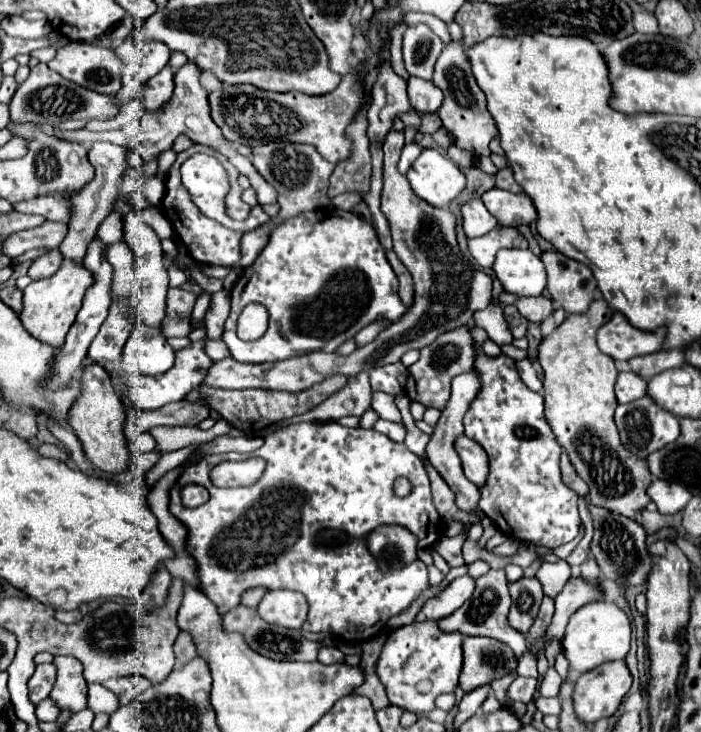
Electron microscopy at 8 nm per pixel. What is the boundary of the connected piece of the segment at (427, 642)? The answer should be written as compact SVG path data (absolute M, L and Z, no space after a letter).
M417 621L413 625L395 629L381 651L377 661L377 675L387 689L387 697L393 705L399 705L413 713L429 713L435 709L435 699L443 693L453 693L457 687L463 651L463 635L453 631L441 631L437 621Z

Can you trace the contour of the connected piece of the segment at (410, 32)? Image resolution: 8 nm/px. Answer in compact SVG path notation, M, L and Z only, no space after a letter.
M419 23L409 27L403 37L403 61L407 73L421 79L431 79L441 49L443 43L429 29L429 25Z

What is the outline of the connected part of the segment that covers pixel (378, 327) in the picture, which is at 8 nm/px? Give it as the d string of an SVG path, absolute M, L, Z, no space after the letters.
M379 319L377 323L371 323L369 327L365 327L365 331L361 331L361 333L355 335L355 343L357 343L357 347L363 347L363 345L371 343L371 341L373 341L385 327L387 327L385 319Z

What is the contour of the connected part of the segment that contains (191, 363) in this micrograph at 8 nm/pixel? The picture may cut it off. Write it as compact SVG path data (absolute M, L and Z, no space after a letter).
M199 341L199 343L191 343L191 347L187 347L187 349L183 349L183 351L177 351L177 353L175 353L175 365L173 365L169 371L165 371L165 375L139 377L139 379L135 379L133 389L131 389L131 401L133 401L141 411L159 409L159 407L167 405L167 401L181 401L191 389L199 387L201 379L205 377L205 371L209 369L211 359L205 355L203 345L205 345L205 341Z

